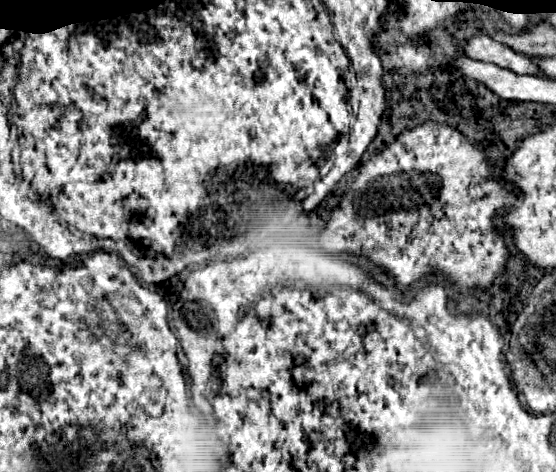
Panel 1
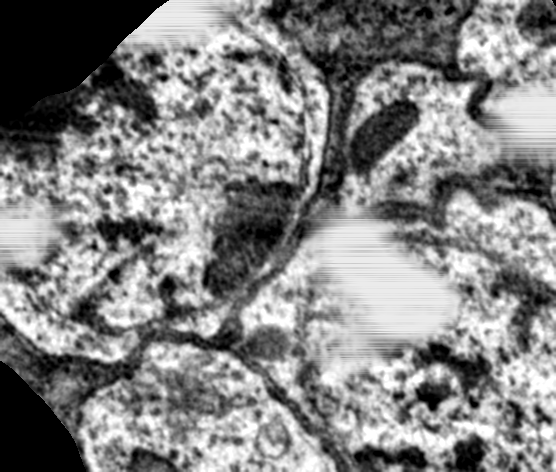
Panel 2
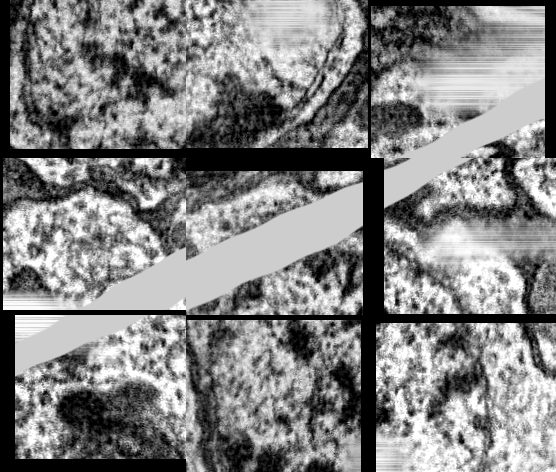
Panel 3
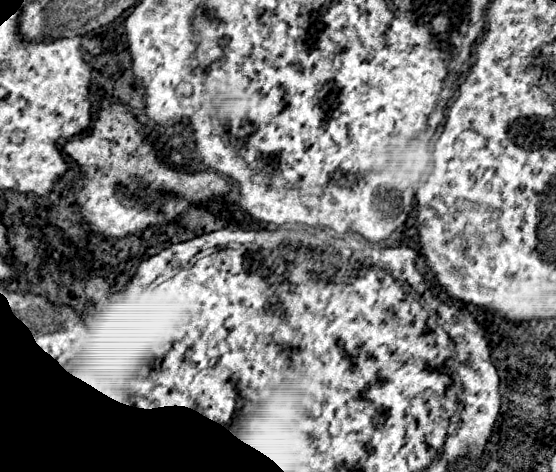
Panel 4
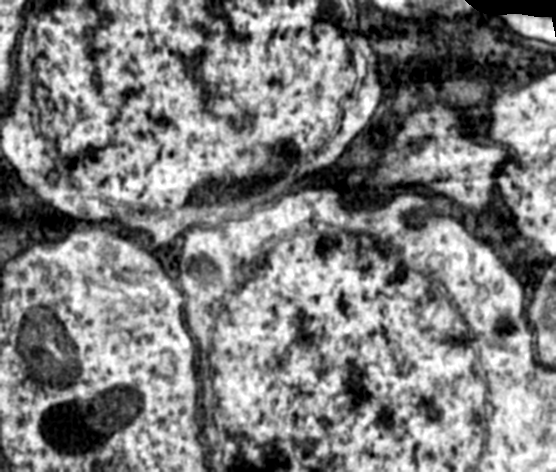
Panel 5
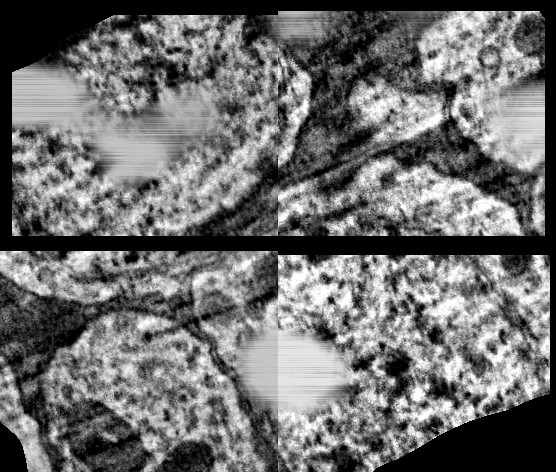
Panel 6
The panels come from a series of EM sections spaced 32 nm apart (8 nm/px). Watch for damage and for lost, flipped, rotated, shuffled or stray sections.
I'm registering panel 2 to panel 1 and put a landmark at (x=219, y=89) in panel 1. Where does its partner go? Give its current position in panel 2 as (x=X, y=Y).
(x=174, y=137)

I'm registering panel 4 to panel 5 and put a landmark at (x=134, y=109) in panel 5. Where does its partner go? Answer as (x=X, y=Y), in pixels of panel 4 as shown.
(x=362, y=378)

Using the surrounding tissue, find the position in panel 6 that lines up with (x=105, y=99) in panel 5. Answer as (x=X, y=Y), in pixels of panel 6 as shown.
(x=80, y=183)

